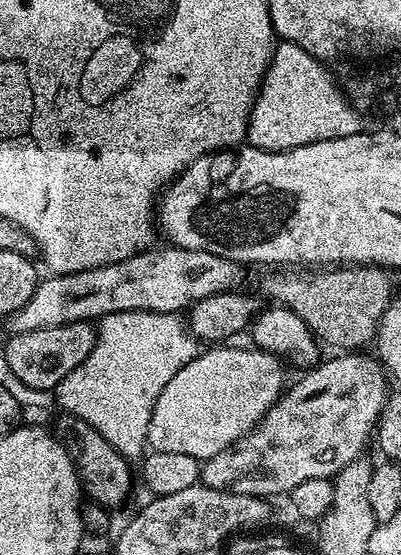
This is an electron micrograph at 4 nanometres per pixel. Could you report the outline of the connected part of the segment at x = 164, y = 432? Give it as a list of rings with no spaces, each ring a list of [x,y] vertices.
[[[214,345],[203,350],[164,385],[144,437],[153,450],[188,453],[188,457],[205,461],[228,449],[262,422],[264,413],[284,390],[283,360],[275,352],[250,345],[230,346],[234,345]]]

